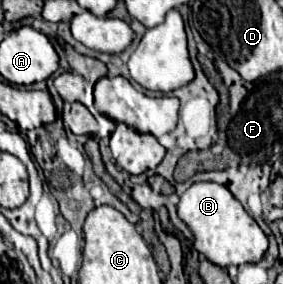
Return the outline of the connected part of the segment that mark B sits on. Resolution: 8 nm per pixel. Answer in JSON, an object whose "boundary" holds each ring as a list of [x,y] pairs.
{"boundary":[[[193,183],[179,197],[177,213],[195,237],[193,247],[219,267],[259,263],[267,251],[267,235],[231,191],[219,183]]]}

